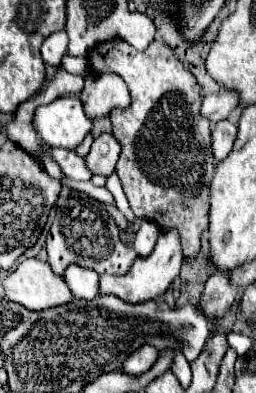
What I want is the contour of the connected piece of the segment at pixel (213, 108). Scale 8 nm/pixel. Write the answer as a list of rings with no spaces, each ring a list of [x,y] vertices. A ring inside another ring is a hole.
[[[221,88],[219,92],[215,92],[213,96],[205,96],[203,98],[203,106],[201,106],[201,114],[205,118],[209,118],[213,124],[221,122],[225,118],[229,118],[229,114],[239,108],[237,104],[237,92],[229,92],[227,88]]]

